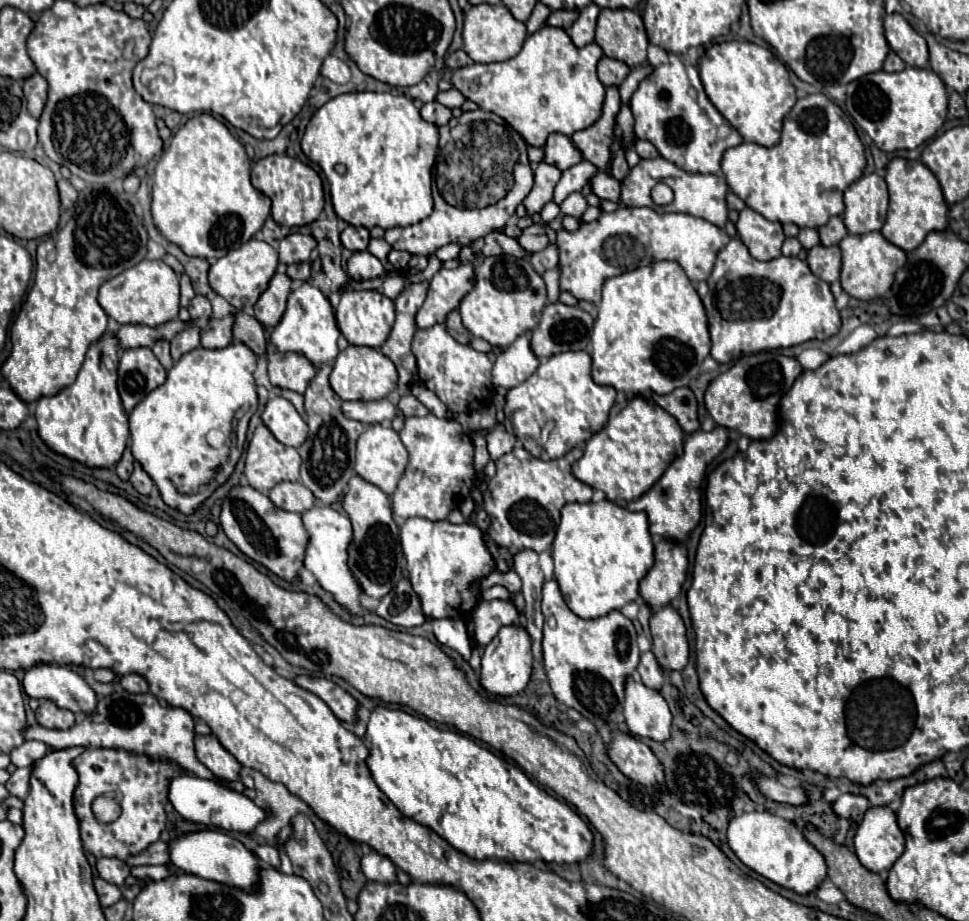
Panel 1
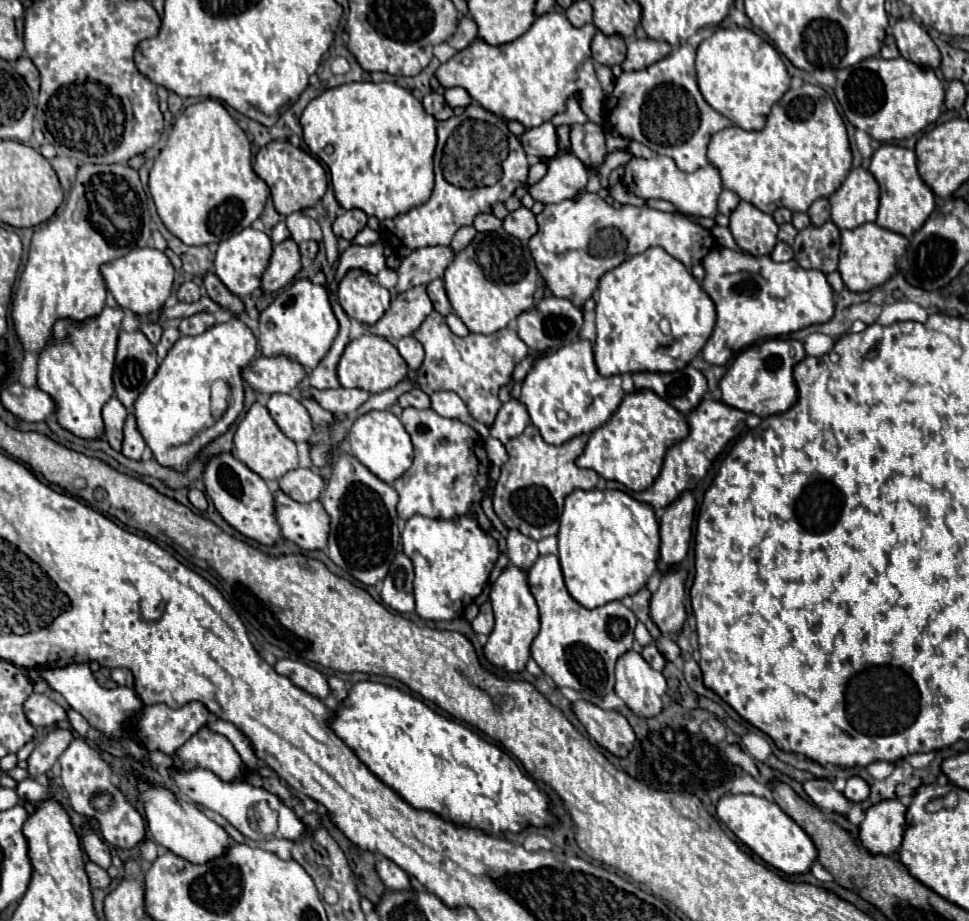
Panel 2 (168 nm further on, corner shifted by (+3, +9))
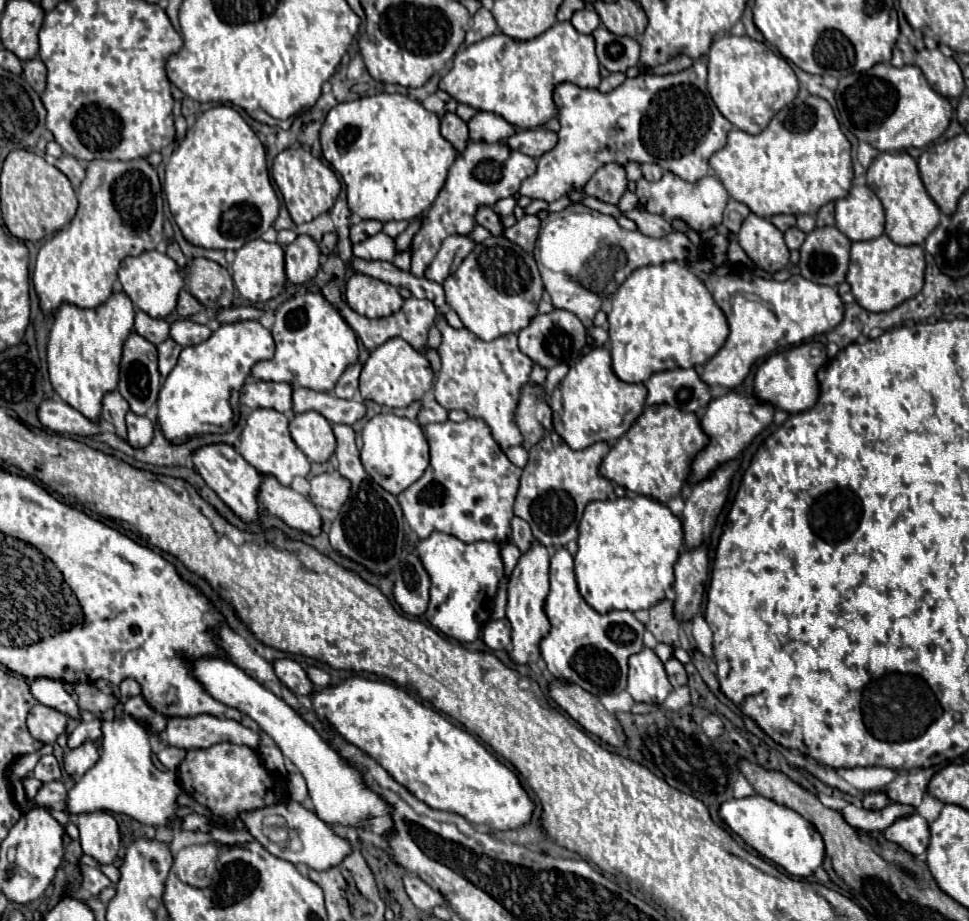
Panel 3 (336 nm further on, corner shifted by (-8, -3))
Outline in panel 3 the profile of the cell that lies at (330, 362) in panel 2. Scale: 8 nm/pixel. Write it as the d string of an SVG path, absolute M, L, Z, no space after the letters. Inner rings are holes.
M351 365L343 375L341 379L337 381L337 387L335 387L335 395L337 397L355 397L355 391L357 391L357 383L359 383L359 376L361 373L361 365Z

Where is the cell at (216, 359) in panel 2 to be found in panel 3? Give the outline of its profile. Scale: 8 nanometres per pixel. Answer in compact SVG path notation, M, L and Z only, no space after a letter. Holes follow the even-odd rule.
M259 321L225 323L213 331L211 339L185 347L177 365L167 375L159 391L159 427L171 443L181 443L197 433L207 433L209 427L229 429L233 427L233 411L229 397L233 385L243 385L245 377L255 363L271 359L275 343L271 331Z

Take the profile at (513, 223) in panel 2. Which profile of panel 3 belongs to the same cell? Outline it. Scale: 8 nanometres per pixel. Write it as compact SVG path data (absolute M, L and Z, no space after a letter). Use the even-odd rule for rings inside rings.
M525 215L513 227L503 231L503 235L509 241L517 243L525 251L533 251L535 241L537 241L537 233L539 233L539 217L537 215Z

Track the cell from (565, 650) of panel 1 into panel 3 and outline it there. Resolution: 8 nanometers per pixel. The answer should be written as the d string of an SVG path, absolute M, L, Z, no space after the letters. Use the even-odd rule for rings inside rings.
M561 547L551 557L551 589L543 603L543 611L551 623L549 633L541 639L541 657L553 677L565 679L589 691L595 697L619 693L627 685L627 659L643 647L645 627L631 611L597 613L579 595L573 555Z

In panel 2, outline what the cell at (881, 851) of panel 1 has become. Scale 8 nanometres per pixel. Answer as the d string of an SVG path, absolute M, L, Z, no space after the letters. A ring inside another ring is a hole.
M884 799L876 805L870 805L866 809L864 821L860 823L860 841L864 849L872 855L892 855L900 847L904 837L904 825L906 825L904 813L906 813L906 807L896 799Z

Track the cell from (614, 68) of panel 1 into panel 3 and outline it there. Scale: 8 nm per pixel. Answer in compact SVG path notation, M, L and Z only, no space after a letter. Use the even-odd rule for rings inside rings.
M603 25L597 27L591 35L595 37L595 49L597 49L599 63L607 71L625 73L629 67L639 65L639 43L635 39L613 35Z

